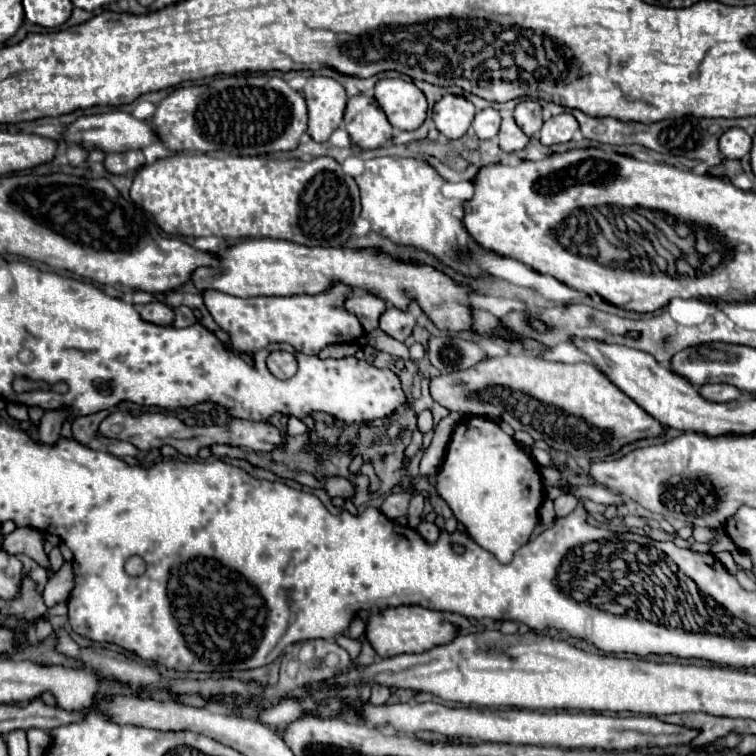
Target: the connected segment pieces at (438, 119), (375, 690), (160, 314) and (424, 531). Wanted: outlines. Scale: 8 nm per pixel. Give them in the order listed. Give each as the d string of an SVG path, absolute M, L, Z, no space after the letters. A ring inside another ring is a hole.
M444 94L444 98L434 104L432 120L446 138L454 140L466 134L474 114L474 104L470 100L454 94Z
M374 684L374 686L372 686L370 702L384 704L384 702L388 702L388 698L390 698L390 688L388 688L388 686L382 686L382 684Z
M152 302L152 304L144 304L138 308L140 316L150 322L150 324L158 324L158 326L170 326L174 322L174 312L170 306L162 304L162 302Z
M422 522L418 528L416 528L428 542L436 542L436 538L438 538L438 534L440 534L440 530L438 530L438 526L434 524L434 522Z

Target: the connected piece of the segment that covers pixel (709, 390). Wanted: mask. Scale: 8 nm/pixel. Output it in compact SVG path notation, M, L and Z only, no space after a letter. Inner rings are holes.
M720 384L700 386L698 392L700 392L700 396L706 398L708 402L732 402L732 400L736 400L736 398L742 396L742 392L736 390L734 386L720 386Z

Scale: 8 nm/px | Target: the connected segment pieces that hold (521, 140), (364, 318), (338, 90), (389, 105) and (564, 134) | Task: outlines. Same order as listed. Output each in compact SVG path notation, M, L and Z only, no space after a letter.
M502 110L502 126L500 126L500 132L498 132L498 142L500 142L500 148L504 152L518 152L518 150L524 150L530 142L530 138L518 128L518 124L514 122L512 118L512 112L508 110Z
M354 290L346 300L346 310L350 310L352 314L358 316L358 320L366 332L372 332L378 328L378 320L386 308L388 308L388 304L380 296L362 292L362 290L360 292Z
M310 76L302 94L308 104L308 134L316 142L326 142L342 124L348 96L342 84L328 76Z
M382 78L376 82L376 102L398 130L416 130L426 118L426 96L414 82L402 78Z
M570 112L552 116L550 120L544 122L544 126L538 132L538 140L544 146L552 146L552 144L564 144L572 138L572 134L578 130L578 122Z

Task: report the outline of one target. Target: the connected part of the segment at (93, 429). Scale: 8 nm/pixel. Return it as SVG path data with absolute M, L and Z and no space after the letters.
M108 410L96 412L96 414L88 414L88 416L76 416L72 418L72 432L74 432L74 440L78 440L80 444L88 444L96 438L98 426L100 422L108 416Z

